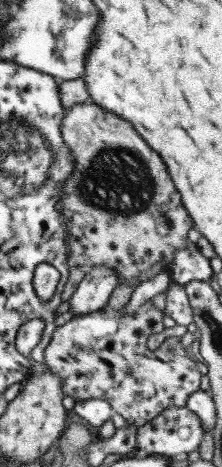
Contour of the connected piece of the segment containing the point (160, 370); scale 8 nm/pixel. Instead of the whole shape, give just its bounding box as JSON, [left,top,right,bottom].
[43,299,201,427]

